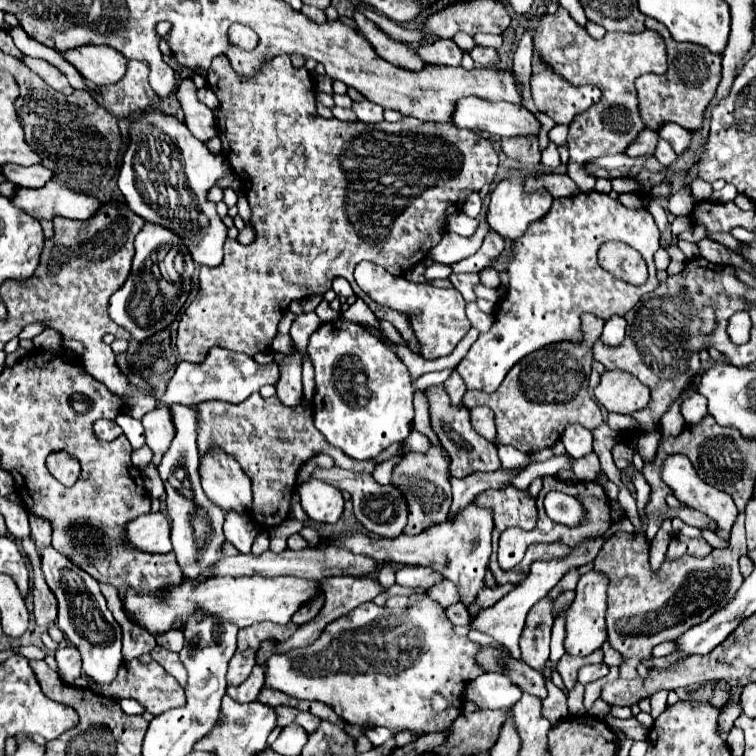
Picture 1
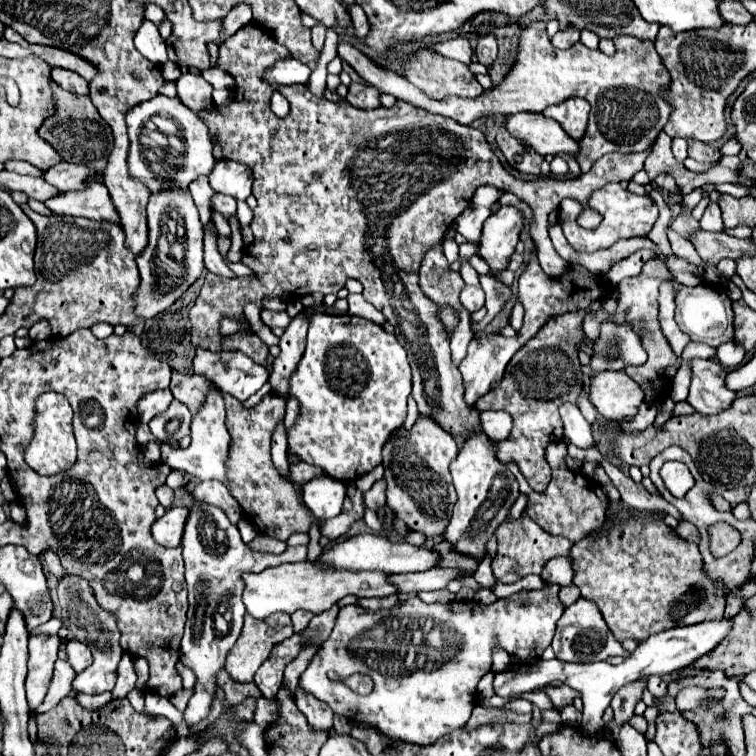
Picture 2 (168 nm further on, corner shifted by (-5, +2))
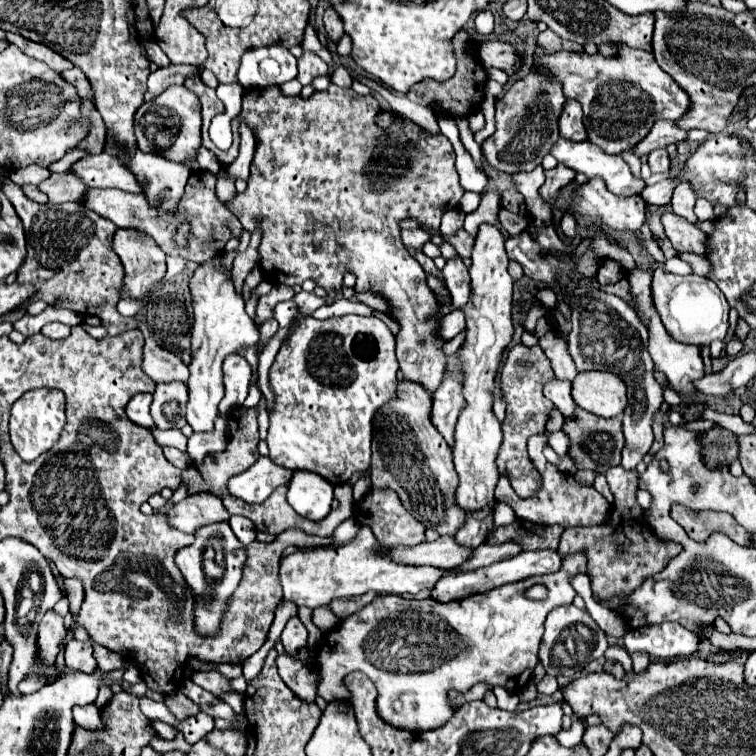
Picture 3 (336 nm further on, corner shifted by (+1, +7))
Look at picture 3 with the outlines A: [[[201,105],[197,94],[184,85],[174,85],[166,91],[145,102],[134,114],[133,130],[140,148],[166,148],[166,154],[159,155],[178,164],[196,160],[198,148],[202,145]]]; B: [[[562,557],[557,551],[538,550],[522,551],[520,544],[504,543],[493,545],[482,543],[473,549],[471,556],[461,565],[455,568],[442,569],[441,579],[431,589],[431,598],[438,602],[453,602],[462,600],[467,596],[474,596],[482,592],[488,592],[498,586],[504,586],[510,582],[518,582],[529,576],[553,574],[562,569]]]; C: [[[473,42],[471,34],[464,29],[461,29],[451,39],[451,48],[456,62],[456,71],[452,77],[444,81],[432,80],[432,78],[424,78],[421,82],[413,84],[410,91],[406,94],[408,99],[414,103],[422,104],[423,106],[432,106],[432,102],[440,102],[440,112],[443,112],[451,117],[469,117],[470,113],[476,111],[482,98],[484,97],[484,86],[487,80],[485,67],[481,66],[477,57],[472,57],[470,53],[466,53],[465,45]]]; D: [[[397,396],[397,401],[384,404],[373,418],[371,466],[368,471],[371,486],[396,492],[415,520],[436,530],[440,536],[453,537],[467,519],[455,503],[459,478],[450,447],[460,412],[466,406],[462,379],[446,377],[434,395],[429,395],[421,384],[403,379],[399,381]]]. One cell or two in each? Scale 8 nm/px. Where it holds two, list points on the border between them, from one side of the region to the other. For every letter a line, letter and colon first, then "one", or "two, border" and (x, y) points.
A: one
B: two, border (522, 551), (496, 563), (441, 578)
C: one
D: two, border (432, 395), (431, 419), (433, 425), (441, 433), (449, 446)

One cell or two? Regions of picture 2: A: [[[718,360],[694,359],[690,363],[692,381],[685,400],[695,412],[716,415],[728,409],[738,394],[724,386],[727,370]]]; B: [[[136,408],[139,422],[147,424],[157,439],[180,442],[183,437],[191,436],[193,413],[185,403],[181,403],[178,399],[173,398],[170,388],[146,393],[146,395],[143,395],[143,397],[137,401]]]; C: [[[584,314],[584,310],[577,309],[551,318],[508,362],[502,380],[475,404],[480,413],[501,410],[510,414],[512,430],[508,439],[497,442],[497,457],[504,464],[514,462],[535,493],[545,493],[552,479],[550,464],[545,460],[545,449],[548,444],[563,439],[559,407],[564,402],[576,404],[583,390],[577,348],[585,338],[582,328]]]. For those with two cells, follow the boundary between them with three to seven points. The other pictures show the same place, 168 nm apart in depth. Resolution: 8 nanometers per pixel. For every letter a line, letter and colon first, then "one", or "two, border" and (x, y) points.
A: one
B: two, border (172, 397), (169, 405), (147, 424)
C: one

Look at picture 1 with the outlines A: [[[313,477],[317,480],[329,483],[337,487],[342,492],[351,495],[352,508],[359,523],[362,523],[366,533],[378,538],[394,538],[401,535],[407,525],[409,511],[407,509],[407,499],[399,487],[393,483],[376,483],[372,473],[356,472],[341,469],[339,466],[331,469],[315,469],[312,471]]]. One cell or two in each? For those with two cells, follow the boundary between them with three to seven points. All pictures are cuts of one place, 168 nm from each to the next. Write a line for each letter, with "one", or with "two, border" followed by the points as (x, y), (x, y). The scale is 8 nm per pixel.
A: one

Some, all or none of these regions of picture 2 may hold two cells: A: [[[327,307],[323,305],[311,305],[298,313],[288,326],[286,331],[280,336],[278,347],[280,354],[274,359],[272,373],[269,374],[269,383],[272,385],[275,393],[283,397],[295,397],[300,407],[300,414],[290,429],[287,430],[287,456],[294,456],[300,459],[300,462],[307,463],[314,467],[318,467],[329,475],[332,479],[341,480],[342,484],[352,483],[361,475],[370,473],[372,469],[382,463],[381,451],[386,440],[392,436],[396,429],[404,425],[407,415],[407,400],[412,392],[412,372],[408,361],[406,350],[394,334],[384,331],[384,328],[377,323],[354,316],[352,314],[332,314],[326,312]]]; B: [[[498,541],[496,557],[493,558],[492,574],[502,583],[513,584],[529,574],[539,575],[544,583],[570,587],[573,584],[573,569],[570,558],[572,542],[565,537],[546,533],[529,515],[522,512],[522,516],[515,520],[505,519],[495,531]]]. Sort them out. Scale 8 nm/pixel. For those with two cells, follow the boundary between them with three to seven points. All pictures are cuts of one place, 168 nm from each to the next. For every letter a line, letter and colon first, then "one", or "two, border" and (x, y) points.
A: two, border (325, 312), (315, 313), (308, 321), (303, 355), (289, 376), (287, 383), (288, 395)
B: two, border (567, 556), (560, 555), (552, 558), (543, 567), (539, 575)

